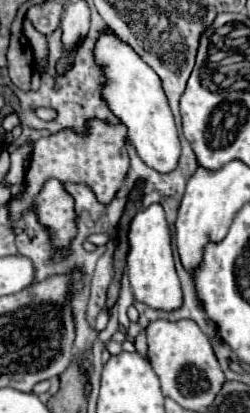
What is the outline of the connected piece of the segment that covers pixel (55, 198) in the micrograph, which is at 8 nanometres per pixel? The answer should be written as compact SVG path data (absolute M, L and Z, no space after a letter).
M56 178L46 180L42 190L34 198L32 212L36 214L38 222L48 230L52 240L52 262L60 262L72 254L72 240L78 234L76 226L76 210L74 200L66 192L64 184Z

